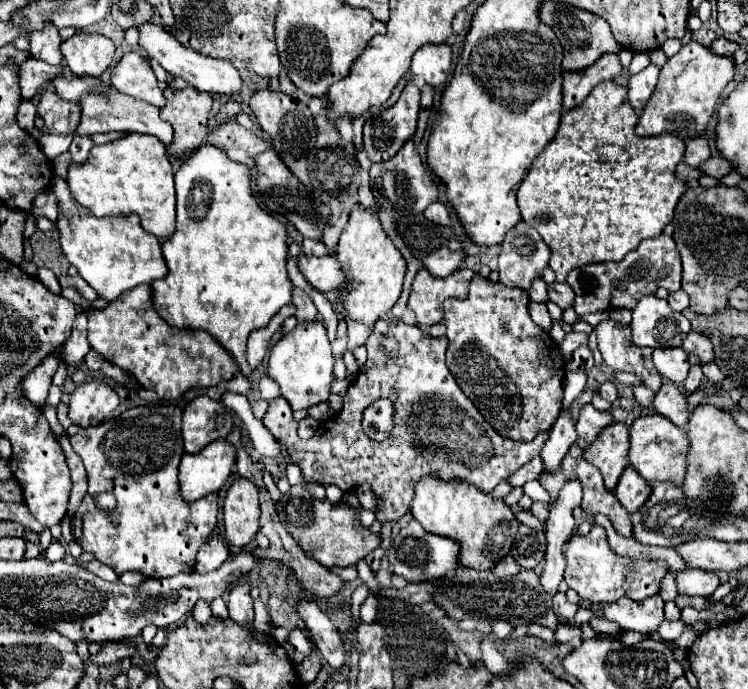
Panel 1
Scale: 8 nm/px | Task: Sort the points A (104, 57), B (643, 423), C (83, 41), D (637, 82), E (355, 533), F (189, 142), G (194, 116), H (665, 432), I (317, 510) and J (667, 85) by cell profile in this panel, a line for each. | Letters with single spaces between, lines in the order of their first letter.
A C
B H
D
E I
F G
J

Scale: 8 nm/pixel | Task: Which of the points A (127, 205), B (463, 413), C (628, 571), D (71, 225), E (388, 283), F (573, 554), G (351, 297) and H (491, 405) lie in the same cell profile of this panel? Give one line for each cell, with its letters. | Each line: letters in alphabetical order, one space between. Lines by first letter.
A
B
C F
D
E G
H

